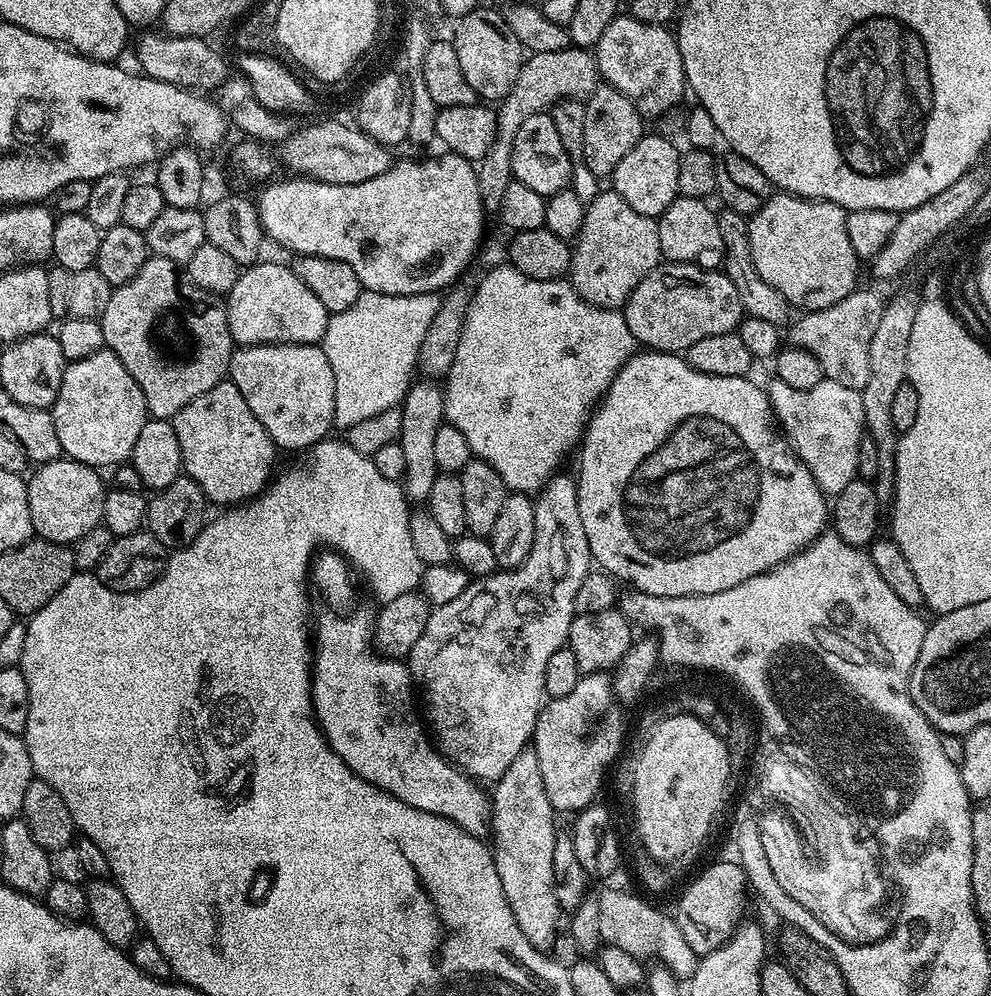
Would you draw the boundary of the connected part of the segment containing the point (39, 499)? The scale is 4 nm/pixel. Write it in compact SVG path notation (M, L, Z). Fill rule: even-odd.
M61 458L41 464L35 471L27 477L26 483L30 522L39 539L72 546L82 538L82 534L90 534L90 530L101 527L106 487L100 477L103 475L97 469L77 460Z

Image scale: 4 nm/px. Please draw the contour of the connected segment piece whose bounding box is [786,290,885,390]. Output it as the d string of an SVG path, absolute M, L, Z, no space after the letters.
M857 290L842 298L842 302L834 302L834 306L797 315L800 317L791 321L786 336L795 347L810 350L810 354L818 358L825 380L859 390L870 378L870 342L874 339L874 330L878 330L878 322L882 322L884 306L885 301L880 300L878 293Z

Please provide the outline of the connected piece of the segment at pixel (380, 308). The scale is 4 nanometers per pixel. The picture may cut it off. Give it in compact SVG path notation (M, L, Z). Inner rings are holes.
M361 291L350 310L333 312L328 317L322 347L334 370L334 418L337 429L348 428L368 420L403 399L404 364L415 365L422 338L438 314L441 297L435 292L413 296L391 296Z

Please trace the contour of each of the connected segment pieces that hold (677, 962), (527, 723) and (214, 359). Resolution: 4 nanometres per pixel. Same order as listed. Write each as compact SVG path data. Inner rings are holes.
M606 889L596 898L599 902L598 928L601 941L607 946L629 953L637 958L656 958L657 963L670 969L677 979L687 980L699 964L699 953L690 948L676 919L662 912L630 892Z
M560 470L544 483L544 487L540 489L534 500L534 542L526 560L517 568L497 570L491 576L481 576L473 579L468 588L462 590L462 594L458 594L458 598L454 598L454 602L435 605L428 613L426 630L422 630L422 638L418 638L418 642L414 642L412 653L406 658L408 669L412 671L413 681L422 693L426 720L434 733L435 743L457 768L461 768L463 772L468 773L469 776L480 782L485 782L484 780L495 782L498 778L502 778L502 774L506 774L510 762L514 762L514 758L518 758L518 754L522 754L522 750L529 747L536 731L536 722L540 719L541 707L546 700L544 694L546 662L554 655L554 650L567 645L572 620L578 615L576 611L578 586L582 586L582 582L588 577L594 561L590 546L586 542L586 530L582 526L582 514L578 514L576 482L577 477L575 475L567 476L564 470Z
M149 255L148 261L130 278L130 282L115 285L110 294L110 303L100 315L104 343L107 351L113 352L130 370L130 378L138 382L146 398L149 417L171 420L198 394L206 394L225 379L234 351L234 341L228 325L228 310L215 295L202 290L182 271L181 265L170 258Z

